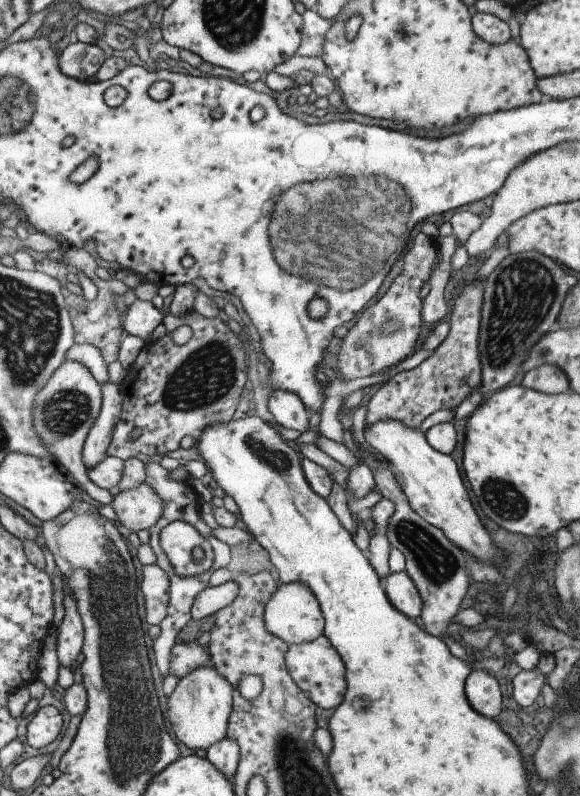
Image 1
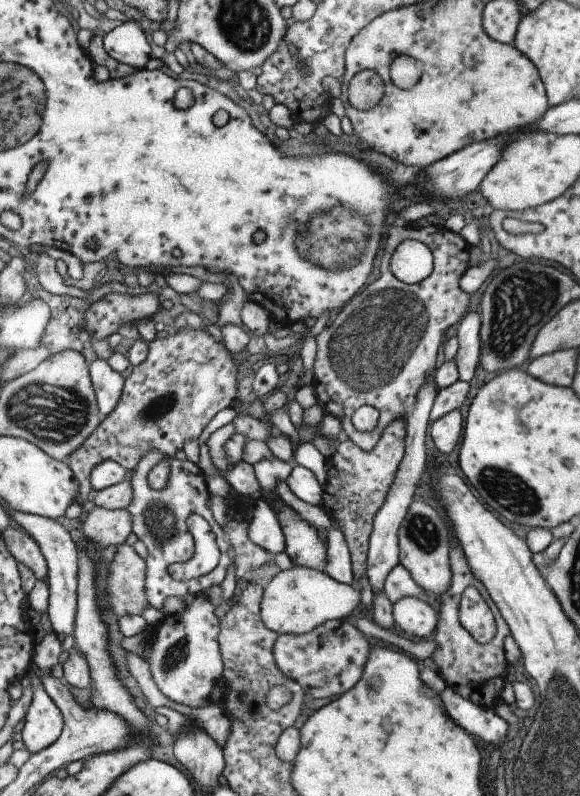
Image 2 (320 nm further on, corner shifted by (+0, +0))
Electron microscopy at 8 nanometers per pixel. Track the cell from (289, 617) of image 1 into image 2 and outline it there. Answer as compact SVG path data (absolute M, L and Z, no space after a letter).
M291 567L274 574L262 590L260 617L277 634L305 634L325 621L349 619L357 614L360 592L356 587L337 582L323 571L311 567Z

